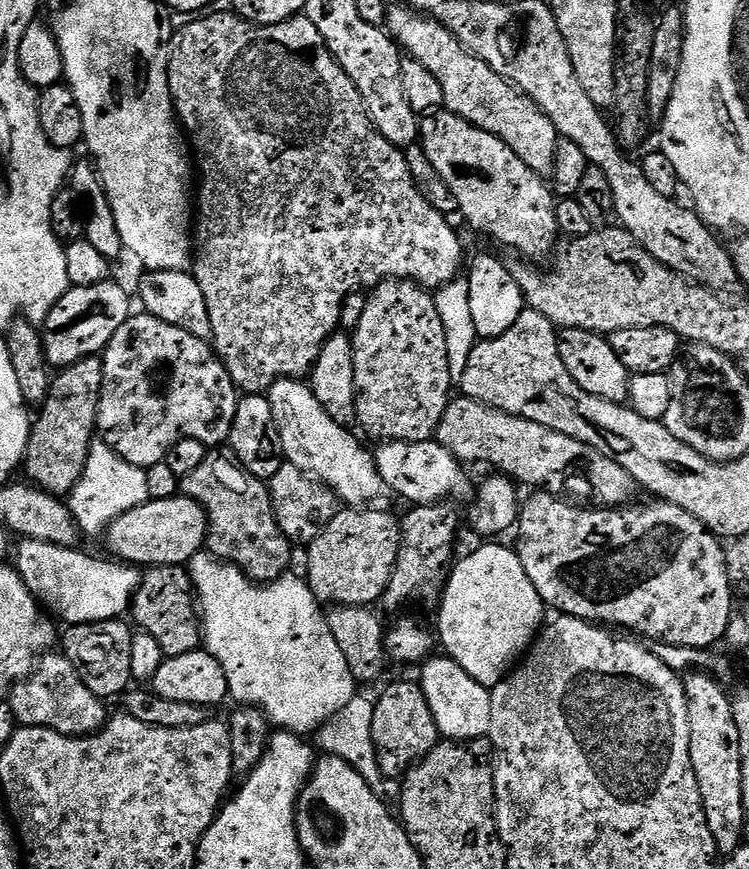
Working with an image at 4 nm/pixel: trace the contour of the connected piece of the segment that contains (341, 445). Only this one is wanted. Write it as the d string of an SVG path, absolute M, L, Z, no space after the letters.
M284 377L271 385L266 397L280 435L283 459L291 467L302 469L325 489L333 493L336 491L348 506L367 505L364 504L367 500L374 499L382 492L382 481L373 453L360 448L359 442L340 425L340 422L333 420L331 413L321 406L315 392L307 383L296 378Z

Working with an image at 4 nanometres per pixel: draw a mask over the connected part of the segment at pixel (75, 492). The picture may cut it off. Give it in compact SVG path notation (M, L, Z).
M94 444L88 452L83 476L70 493L70 507L77 529L88 536L105 531L123 512L147 503L147 471L121 459L107 444Z

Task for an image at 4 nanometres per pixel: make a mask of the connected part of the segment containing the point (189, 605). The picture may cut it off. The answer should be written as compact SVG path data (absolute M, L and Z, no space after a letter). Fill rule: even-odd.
M149 567L135 591L130 616L144 627L141 629L147 635L156 639L165 657L190 654L201 647L202 620L198 615L198 601L194 595L192 577L183 567Z

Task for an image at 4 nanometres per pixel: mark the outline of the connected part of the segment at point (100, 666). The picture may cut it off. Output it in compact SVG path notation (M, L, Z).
M113 619L93 624L74 624L67 629L69 632L65 636L63 633L62 636L62 644L64 640L62 655L72 663L77 676L82 678L84 685L95 696L101 698L109 698L108 696L116 695L116 697L119 697L129 691L130 685L133 683L131 674L132 636L120 623L119 619Z

